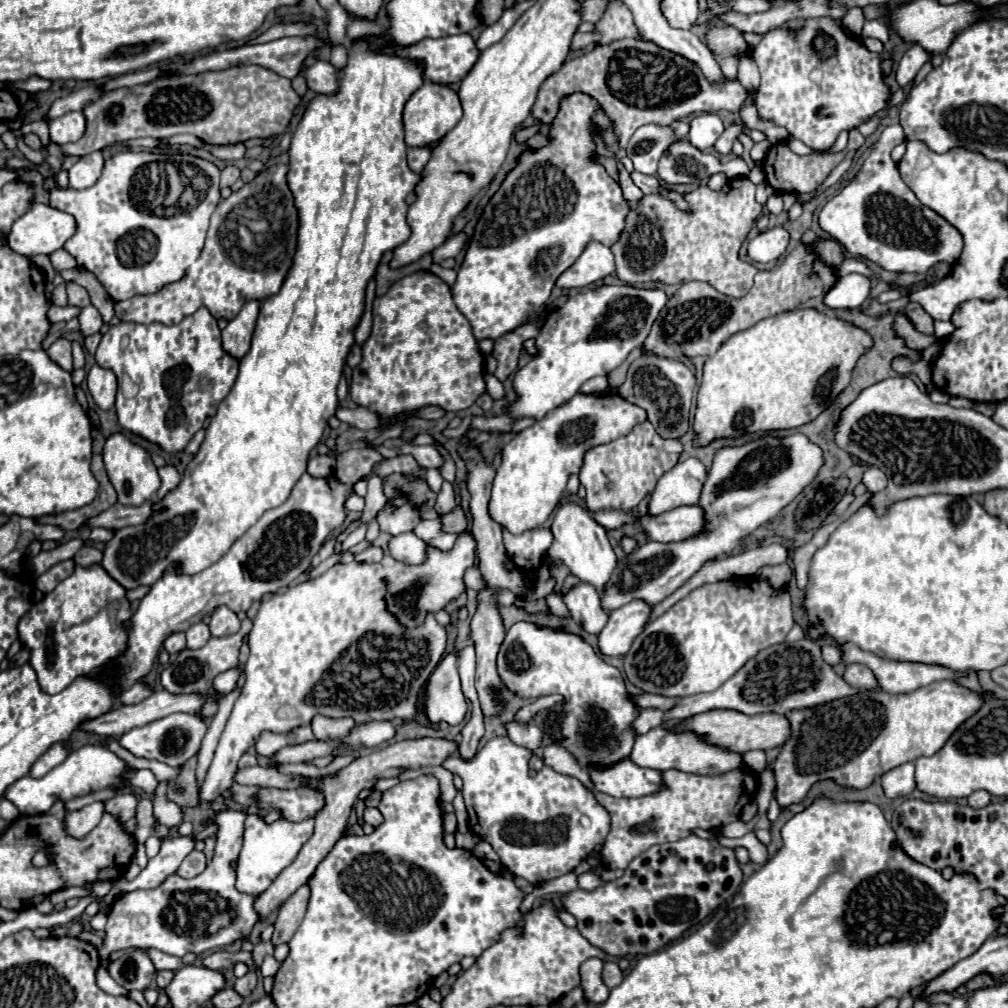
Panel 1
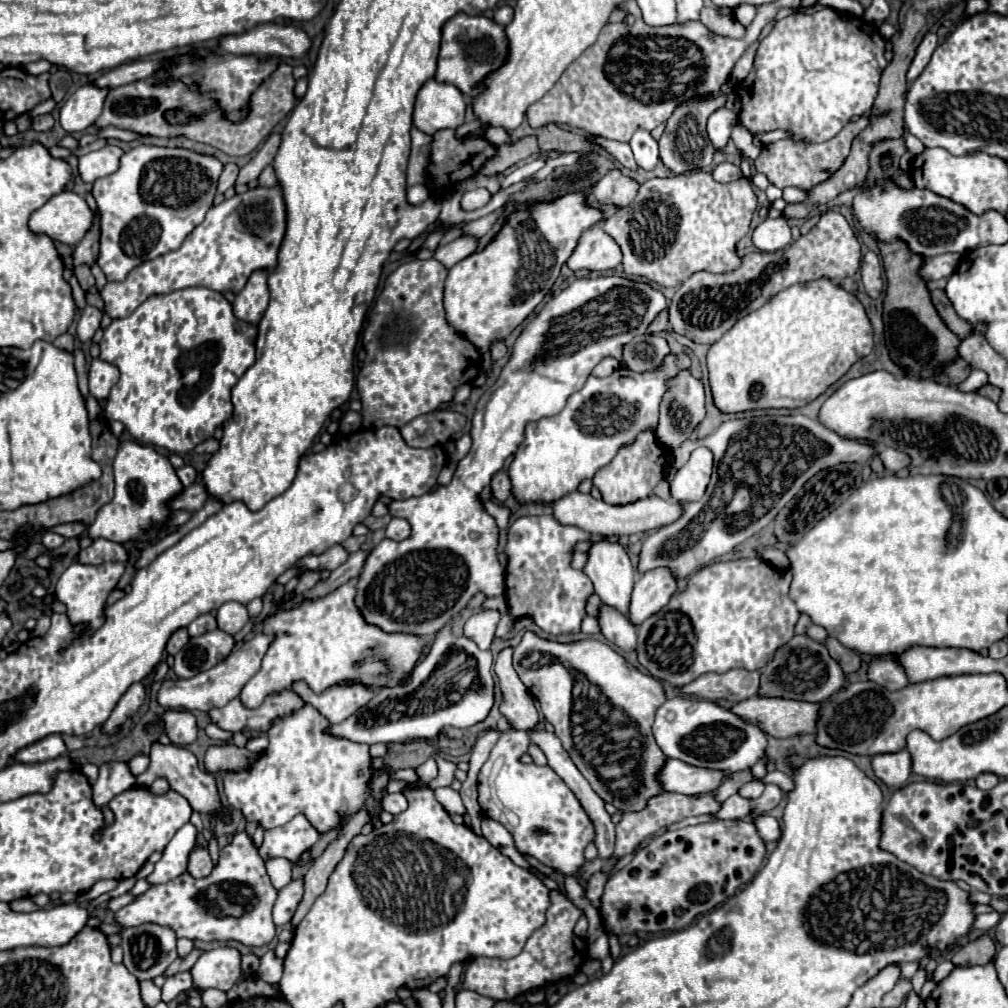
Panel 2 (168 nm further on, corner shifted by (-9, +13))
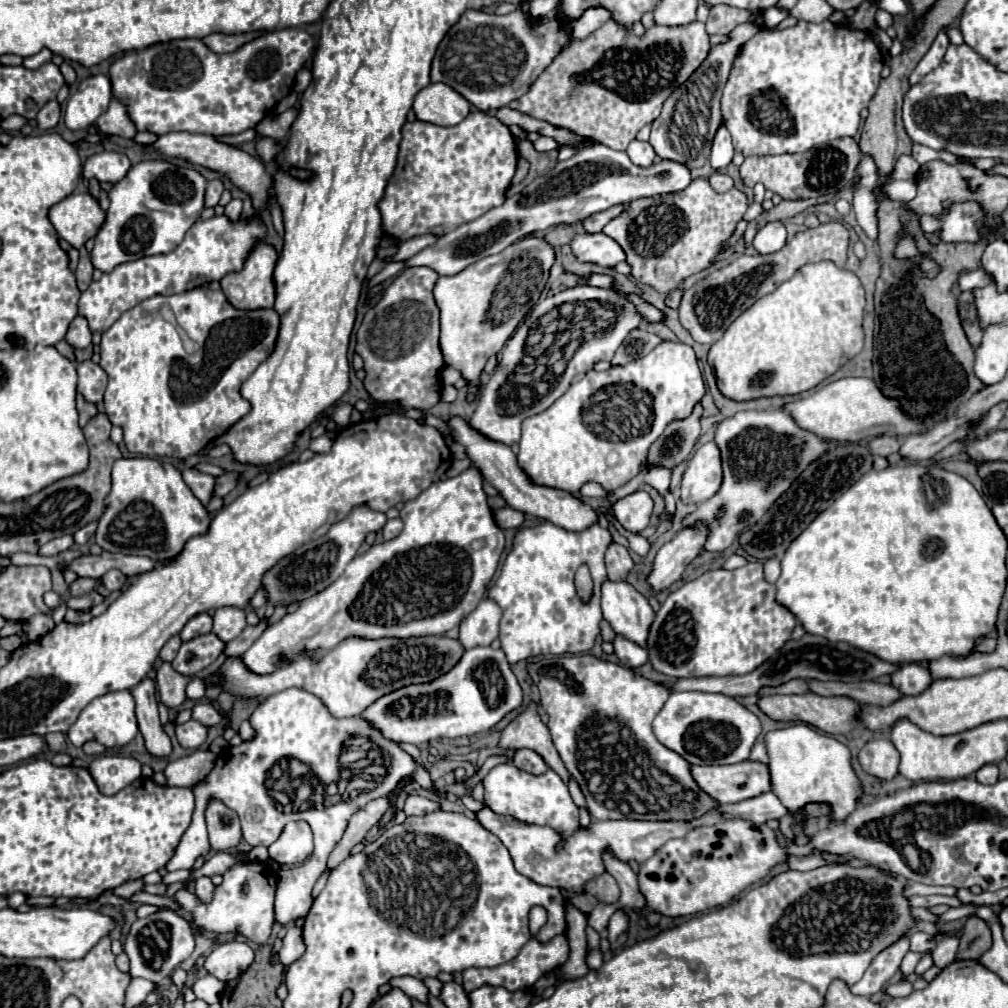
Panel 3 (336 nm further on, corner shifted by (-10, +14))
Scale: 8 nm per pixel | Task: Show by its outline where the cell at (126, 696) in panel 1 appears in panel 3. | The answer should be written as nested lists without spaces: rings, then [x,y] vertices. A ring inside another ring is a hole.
[[[116,691],[116,693],[96,697],[90,705],[84,707],[84,711],[76,719],[76,723],[68,729],[66,737],[76,747],[80,747],[88,739],[96,739],[104,747],[122,747],[122,745],[130,743],[138,733],[134,707],[136,705],[134,705],[134,697],[132,697],[130,691]]]

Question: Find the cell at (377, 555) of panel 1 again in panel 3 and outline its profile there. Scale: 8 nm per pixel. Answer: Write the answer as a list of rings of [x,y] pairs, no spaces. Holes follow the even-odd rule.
[[[262,617],[260,623],[256,623],[256,625],[248,625],[236,639],[232,639],[232,641],[226,645],[224,653],[226,653],[226,655],[236,655],[236,657],[240,657],[240,655],[260,637],[260,633],[266,629],[266,625],[268,625],[268,619],[266,619],[266,617]]]

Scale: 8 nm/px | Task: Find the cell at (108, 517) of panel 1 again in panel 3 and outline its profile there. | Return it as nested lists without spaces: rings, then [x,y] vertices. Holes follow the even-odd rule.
[[[228,473],[216,479],[214,485],[214,497],[224,497],[226,493],[230,493],[236,487],[236,473]]]

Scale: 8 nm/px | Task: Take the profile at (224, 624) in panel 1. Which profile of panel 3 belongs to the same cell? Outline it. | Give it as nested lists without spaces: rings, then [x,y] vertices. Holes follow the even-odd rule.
[[[220,607],[214,613],[214,633],[224,641],[232,641],[246,627],[246,613],[238,607]]]

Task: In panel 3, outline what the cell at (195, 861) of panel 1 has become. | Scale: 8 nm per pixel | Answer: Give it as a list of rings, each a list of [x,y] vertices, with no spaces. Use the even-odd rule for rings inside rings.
[[[198,877],[194,889],[196,889],[196,893],[198,893],[198,897],[200,897],[202,901],[210,901],[212,891],[214,891],[214,883],[212,883],[210,877]]]

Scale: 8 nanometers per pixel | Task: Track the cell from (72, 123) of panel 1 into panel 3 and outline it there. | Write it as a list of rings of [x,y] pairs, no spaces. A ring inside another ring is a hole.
[[[92,75],[84,79],[76,93],[70,95],[64,121],[66,127],[76,131],[76,129],[86,129],[96,123],[96,119],[108,109],[112,99],[112,83],[108,75]]]

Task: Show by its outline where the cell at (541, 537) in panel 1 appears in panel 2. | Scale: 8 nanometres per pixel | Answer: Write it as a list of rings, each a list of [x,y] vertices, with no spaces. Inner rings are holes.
[[[525,516],[509,526],[505,546],[505,598],[509,614],[515,620],[529,616],[545,634],[577,634],[587,616],[587,598],[593,594],[593,584],[583,570],[571,568],[571,558],[577,542],[589,540],[591,534],[575,526],[561,526],[553,516]]]

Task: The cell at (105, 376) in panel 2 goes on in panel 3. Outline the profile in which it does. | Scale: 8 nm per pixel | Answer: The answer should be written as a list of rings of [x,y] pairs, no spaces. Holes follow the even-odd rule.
[[[82,361],[76,365],[78,369],[78,393],[84,395],[90,403],[100,403],[106,391],[106,371],[94,361]]]

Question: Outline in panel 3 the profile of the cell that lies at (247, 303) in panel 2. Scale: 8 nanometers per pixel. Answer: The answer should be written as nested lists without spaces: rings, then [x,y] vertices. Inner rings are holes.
[[[258,243],[240,273],[228,273],[220,285],[236,309],[270,309],[274,305],[272,271],[278,253],[268,243]]]

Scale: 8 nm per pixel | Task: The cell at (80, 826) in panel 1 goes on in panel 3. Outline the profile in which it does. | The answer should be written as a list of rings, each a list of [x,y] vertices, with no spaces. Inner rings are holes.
[[[100,755],[90,763],[88,771],[94,777],[100,793],[114,795],[140,777],[140,763],[134,757]]]

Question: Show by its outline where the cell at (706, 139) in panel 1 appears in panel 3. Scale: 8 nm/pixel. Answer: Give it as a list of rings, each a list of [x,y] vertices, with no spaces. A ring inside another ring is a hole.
[[[726,125],[718,127],[718,133],[712,141],[712,155],[710,155],[710,165],[716,171],[722,171],[722,167],[728,167],[734,155],[734,147],[732,147],[732,137],[730,131],[726,129]]]

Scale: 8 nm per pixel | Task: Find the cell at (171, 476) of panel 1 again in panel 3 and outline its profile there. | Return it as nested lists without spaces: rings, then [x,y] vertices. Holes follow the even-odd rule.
[[[184,469],[182,477],[184,477],[184,483],[190,487],[190,491],[206,505],[210,501],[210,497],[212,497],[214,477],[206,475],[206,473],[200,473],[196,469]]]

